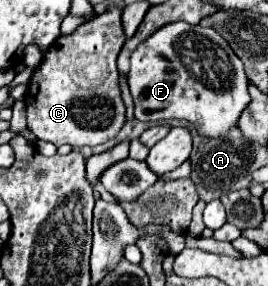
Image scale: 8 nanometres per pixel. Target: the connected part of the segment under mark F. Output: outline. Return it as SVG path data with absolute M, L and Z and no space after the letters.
M185 21L169 23L145 39L131 55L129 89L135 103L135 117L139 121L167 121L167 119L187 119L205 137L223 137L233 125L241 111L249 105L247 75L243 71L241 59L233 53L229 43L211 27L189 25Z

